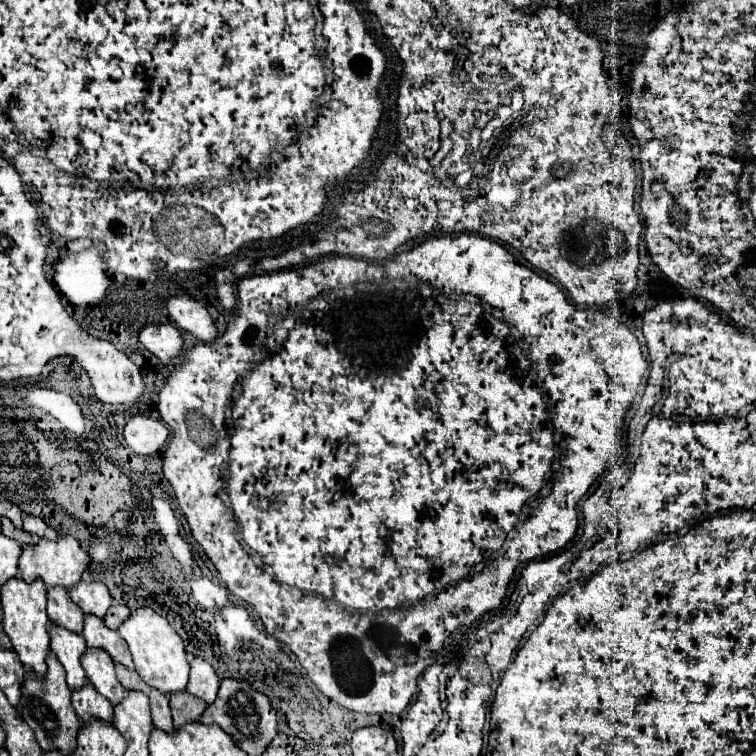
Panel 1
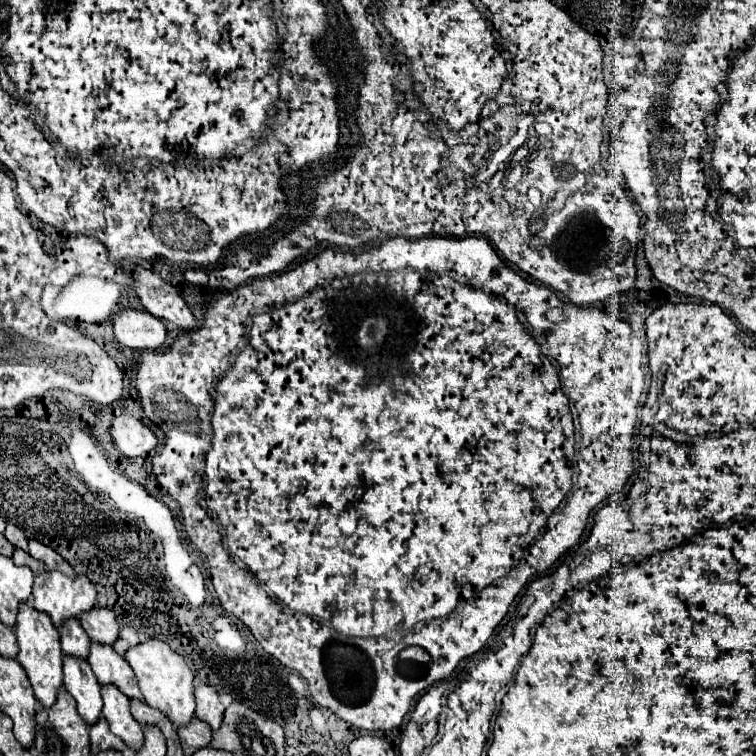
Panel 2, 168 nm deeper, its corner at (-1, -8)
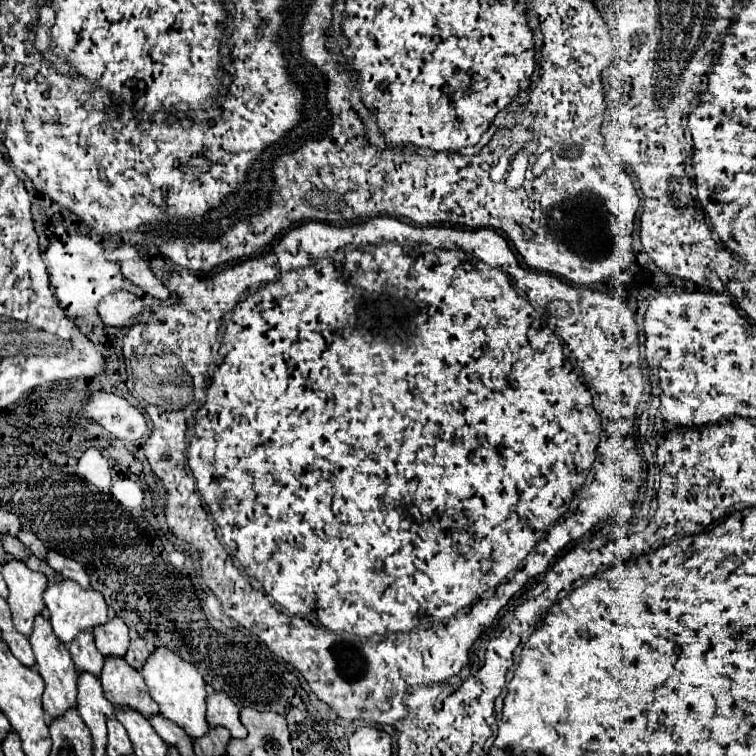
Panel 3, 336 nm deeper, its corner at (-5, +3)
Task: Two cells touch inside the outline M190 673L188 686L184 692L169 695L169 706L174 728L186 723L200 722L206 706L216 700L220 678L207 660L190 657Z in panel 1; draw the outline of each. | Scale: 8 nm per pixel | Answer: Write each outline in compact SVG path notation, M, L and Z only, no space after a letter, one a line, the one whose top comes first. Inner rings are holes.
M190 657L190 673L188 686L185 689L190 695L202 699L206 706L216 700L219 691L220 678L207 660L200 657Z
M186 690L169 695L169 706L174 728L180 728L186 723L200 722L201 715L206 710L206 703Z

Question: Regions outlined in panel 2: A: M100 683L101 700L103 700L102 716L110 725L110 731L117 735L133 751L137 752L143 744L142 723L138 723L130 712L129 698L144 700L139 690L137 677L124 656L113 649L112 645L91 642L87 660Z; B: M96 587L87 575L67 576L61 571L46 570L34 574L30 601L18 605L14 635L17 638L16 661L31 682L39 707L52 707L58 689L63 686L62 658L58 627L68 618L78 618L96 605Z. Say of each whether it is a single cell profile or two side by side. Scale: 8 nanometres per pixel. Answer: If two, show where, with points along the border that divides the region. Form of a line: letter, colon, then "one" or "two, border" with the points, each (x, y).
A: two, border (100, 685), (112, 683), (128, 698)
B: two, border (29, 601), (37, 609), (44, 611), (57, 628)

